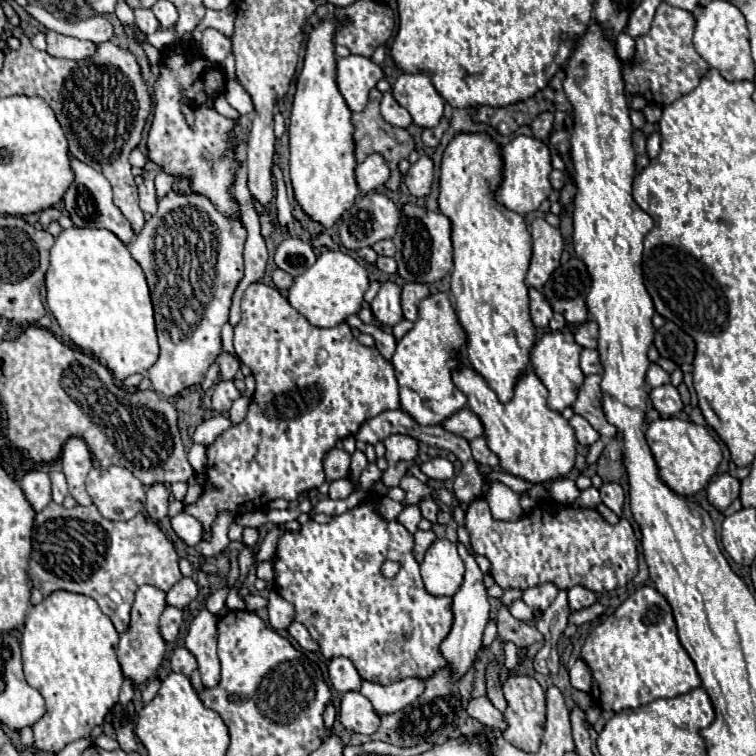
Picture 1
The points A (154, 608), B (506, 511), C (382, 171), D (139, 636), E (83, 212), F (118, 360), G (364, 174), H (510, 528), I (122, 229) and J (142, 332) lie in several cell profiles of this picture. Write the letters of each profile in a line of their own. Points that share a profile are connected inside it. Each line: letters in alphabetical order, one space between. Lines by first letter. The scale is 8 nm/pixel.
A D
B
C G
E I
F J
H

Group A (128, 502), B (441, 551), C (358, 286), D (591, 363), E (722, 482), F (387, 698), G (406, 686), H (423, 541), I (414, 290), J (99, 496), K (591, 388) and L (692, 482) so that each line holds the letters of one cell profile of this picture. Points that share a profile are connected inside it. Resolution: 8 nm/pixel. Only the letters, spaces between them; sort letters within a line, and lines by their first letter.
A J
B
C
D
E
F G
H
I
K
L

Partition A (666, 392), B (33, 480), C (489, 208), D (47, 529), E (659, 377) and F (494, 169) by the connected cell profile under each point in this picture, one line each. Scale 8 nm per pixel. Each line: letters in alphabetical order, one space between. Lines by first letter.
A
B
C F
D
E

